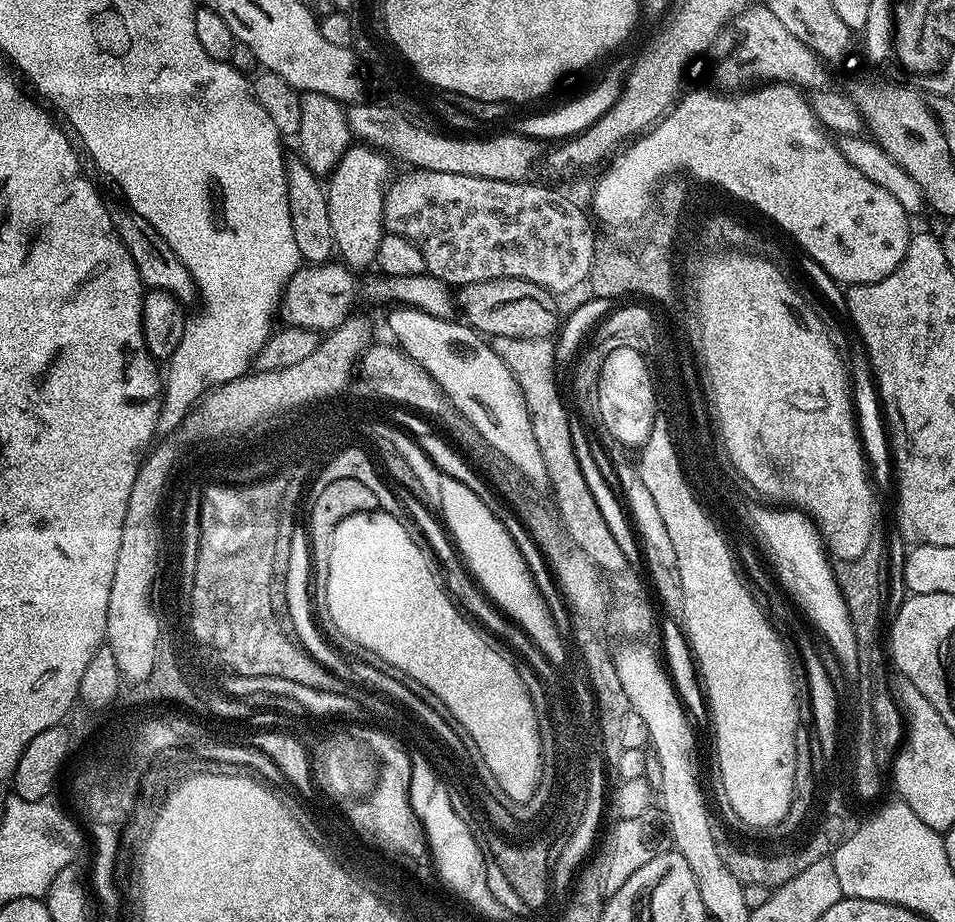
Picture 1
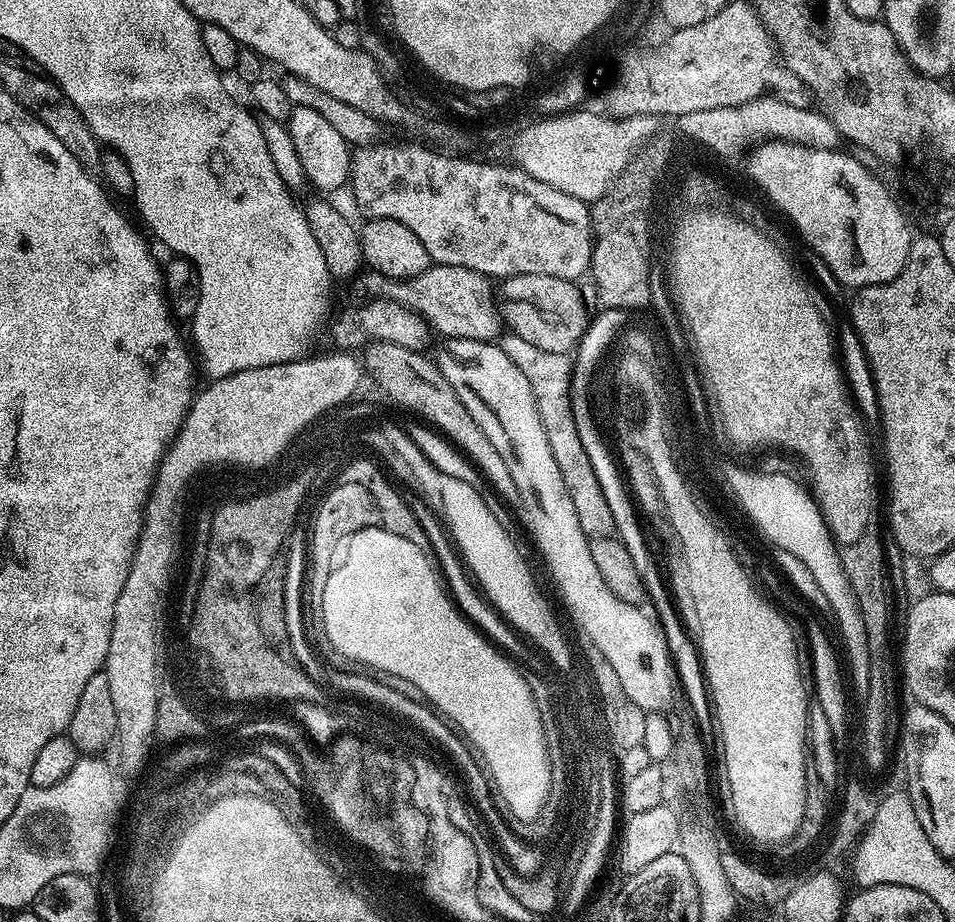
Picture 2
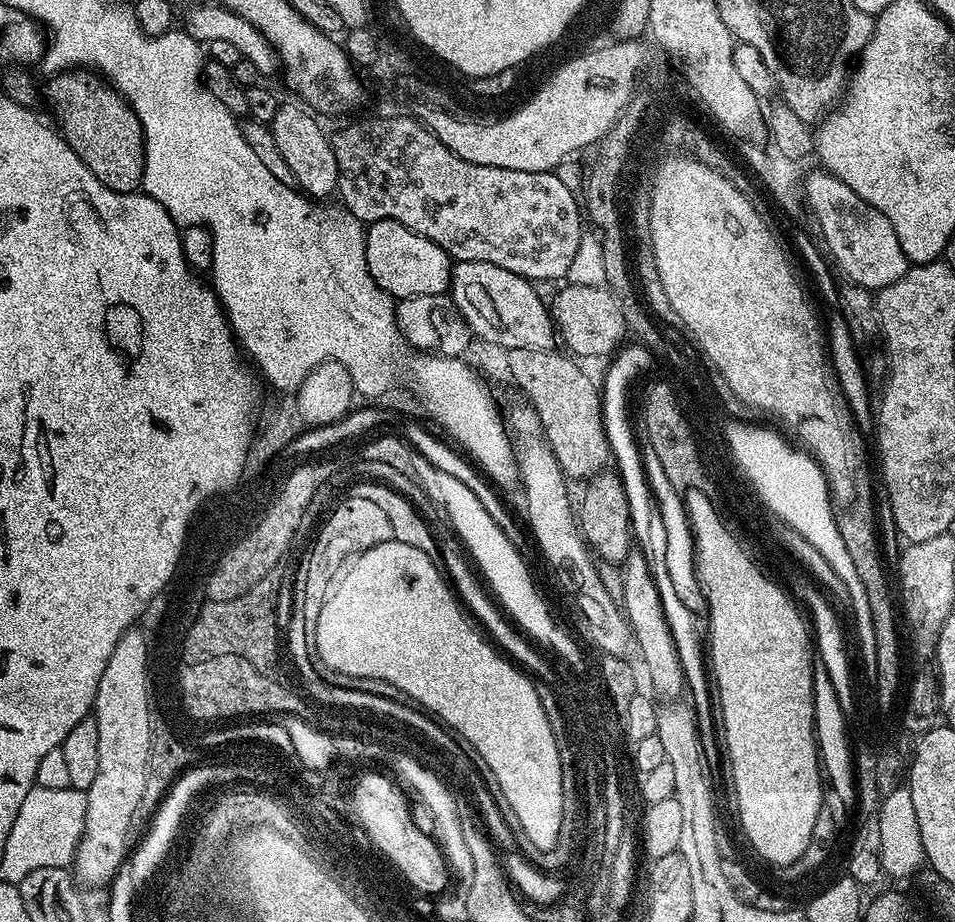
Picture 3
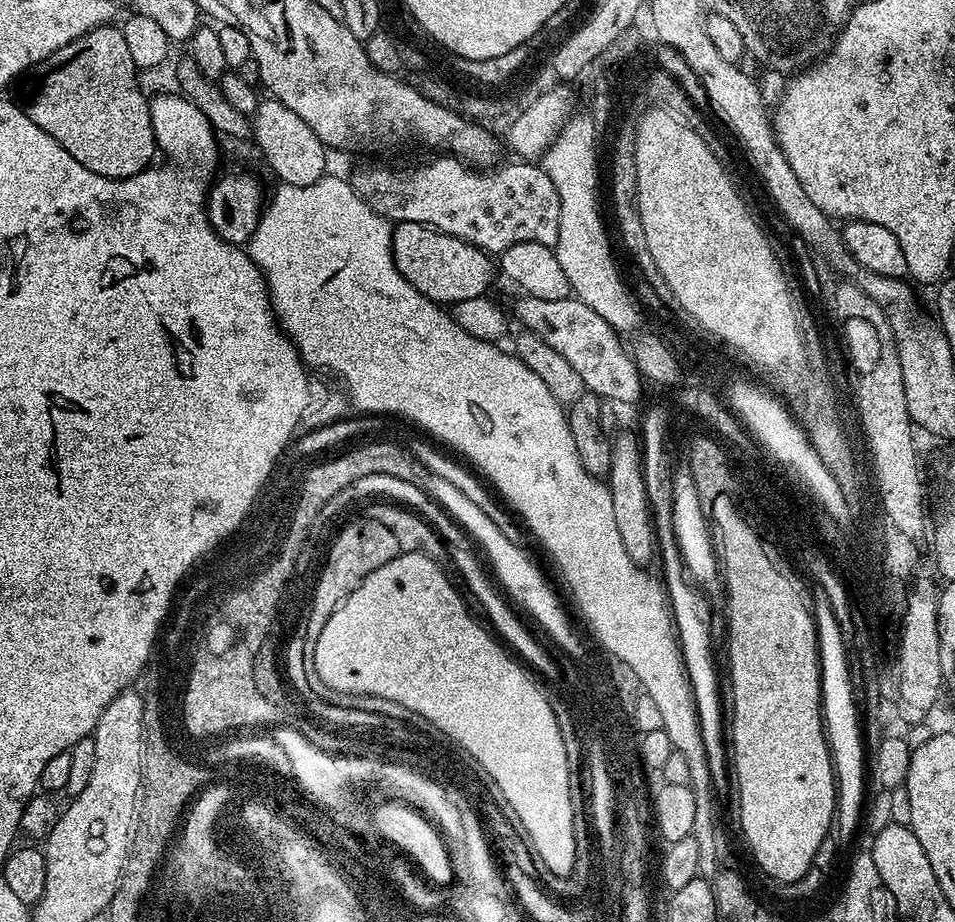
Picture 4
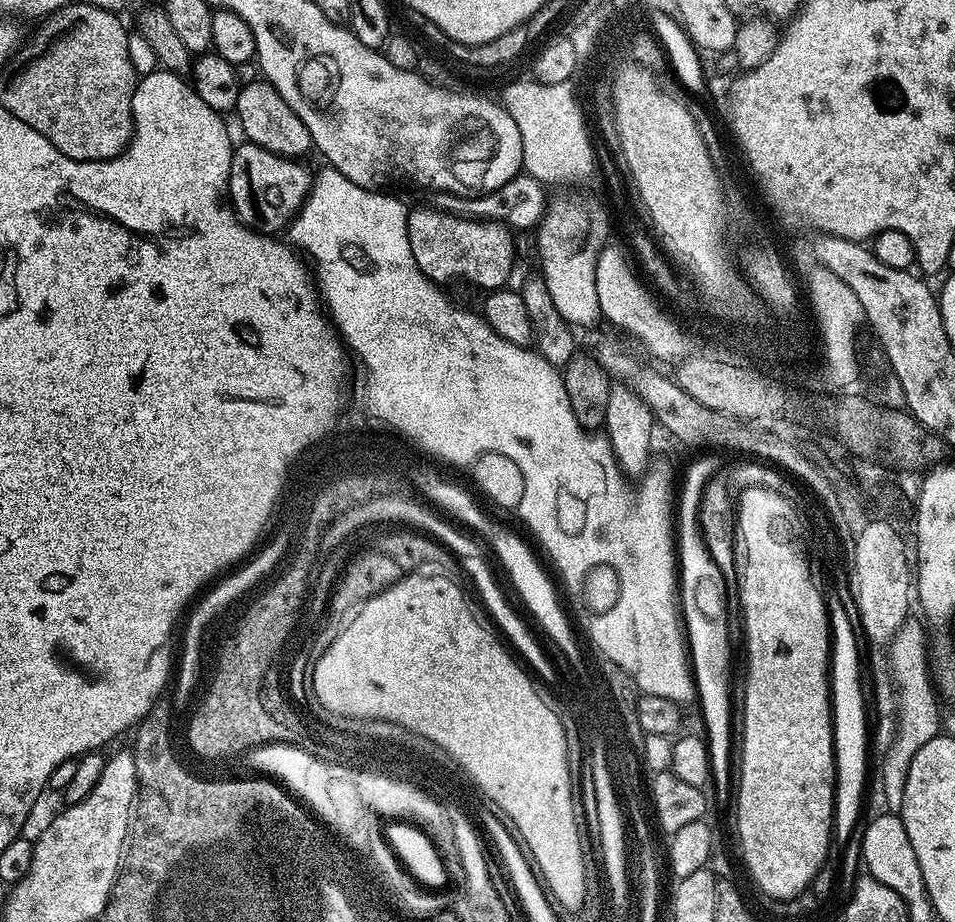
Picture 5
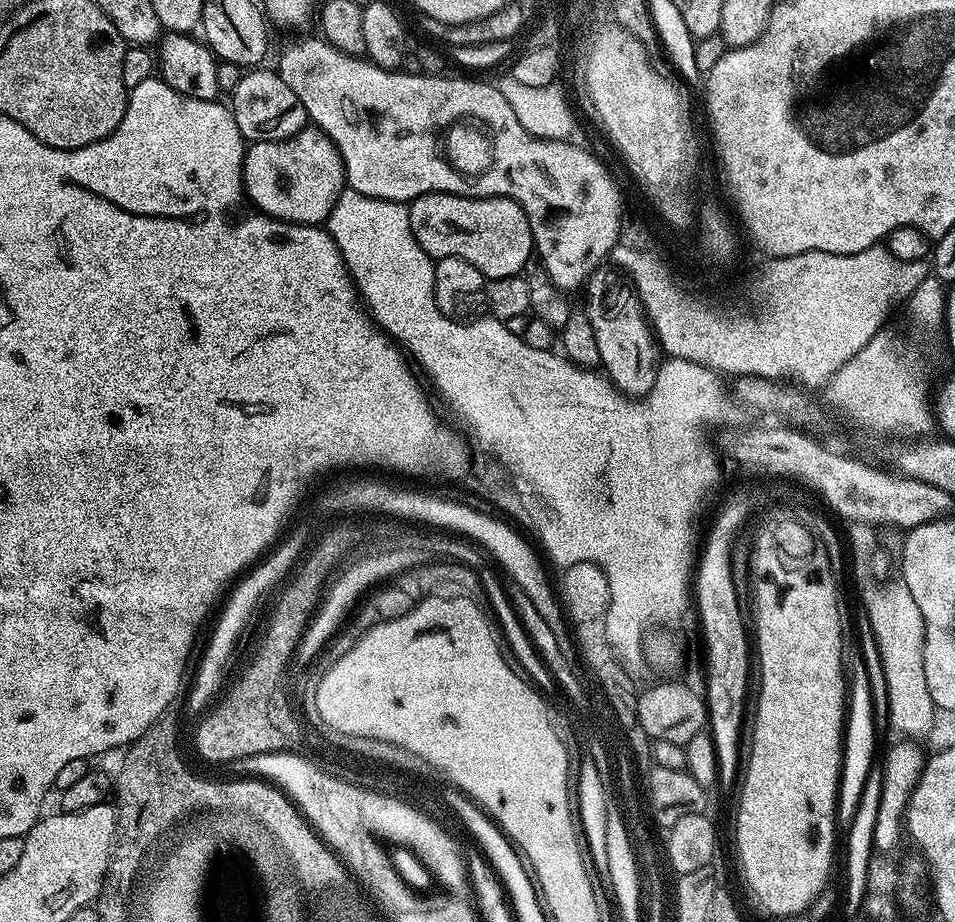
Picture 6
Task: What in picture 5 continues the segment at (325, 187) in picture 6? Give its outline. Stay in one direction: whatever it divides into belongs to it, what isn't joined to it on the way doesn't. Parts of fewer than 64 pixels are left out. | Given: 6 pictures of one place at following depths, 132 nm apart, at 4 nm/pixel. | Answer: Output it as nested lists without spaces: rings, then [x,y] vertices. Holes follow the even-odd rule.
[[[251,142],[243,143],[237,143],[232,149],[232,161],[228,171],[228,199],[241,224],[265,234],[279,233],[279,228],[287,229],[296,219],[297,212],[304,207],[314,185],[313,173],[308,173],[307,166],[299,159],[279,156]]]

